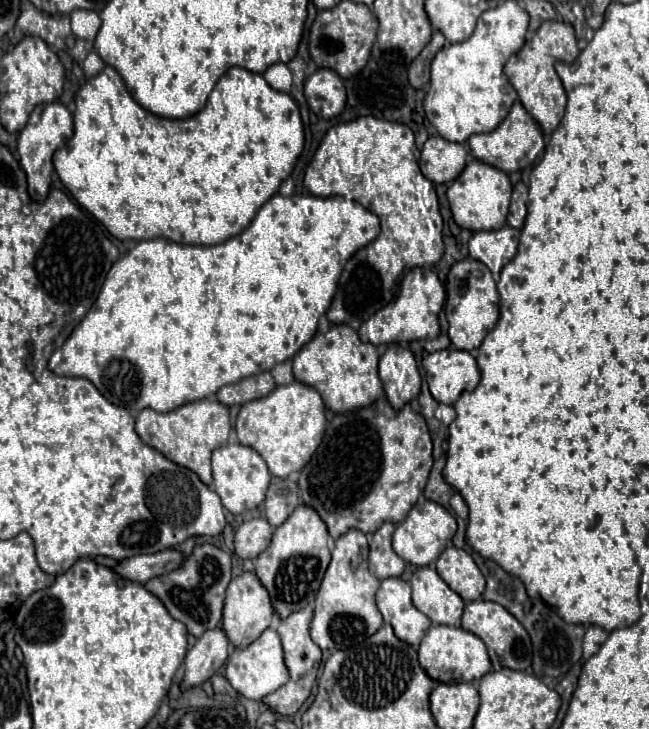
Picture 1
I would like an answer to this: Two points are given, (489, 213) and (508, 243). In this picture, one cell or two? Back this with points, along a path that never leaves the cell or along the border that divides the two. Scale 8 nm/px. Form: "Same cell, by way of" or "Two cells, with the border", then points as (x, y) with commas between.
Two cells, with the border (473, 232), (501, 229), (502, 227), (504, 227), (504, 225), (507, 225)

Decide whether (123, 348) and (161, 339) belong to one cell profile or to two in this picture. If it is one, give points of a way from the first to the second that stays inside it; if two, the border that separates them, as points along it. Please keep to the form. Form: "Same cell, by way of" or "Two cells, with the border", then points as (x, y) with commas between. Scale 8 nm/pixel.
Same cell, by way of (128, 329)

